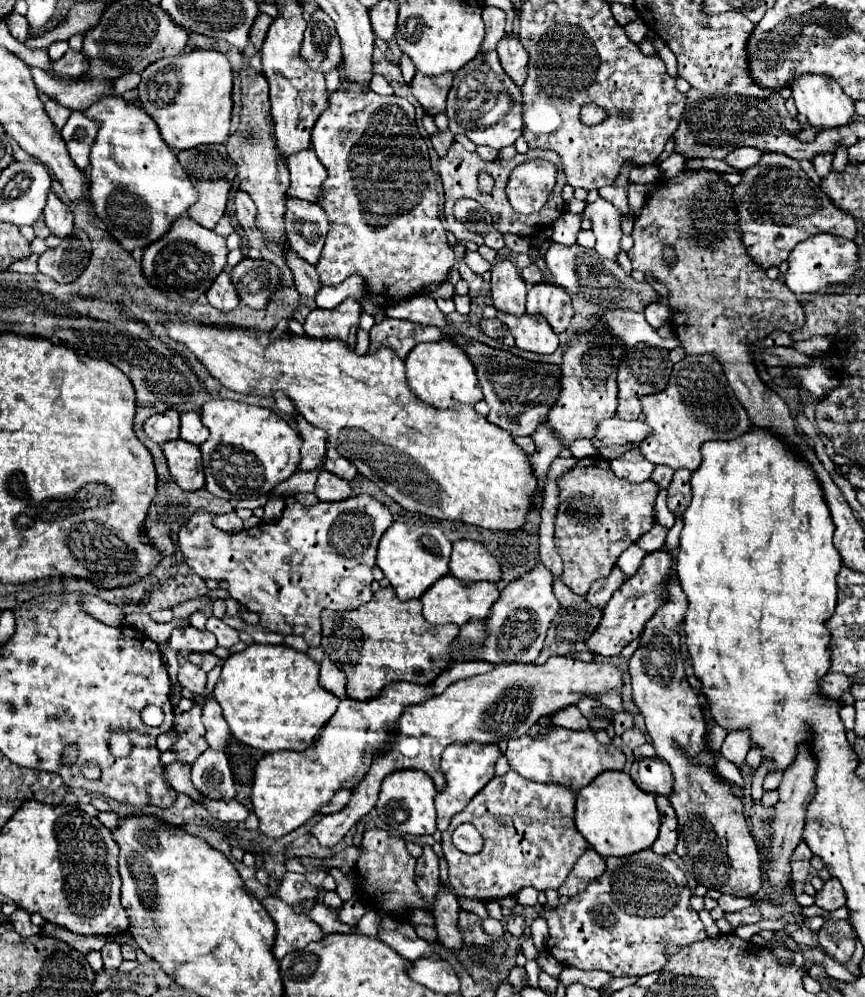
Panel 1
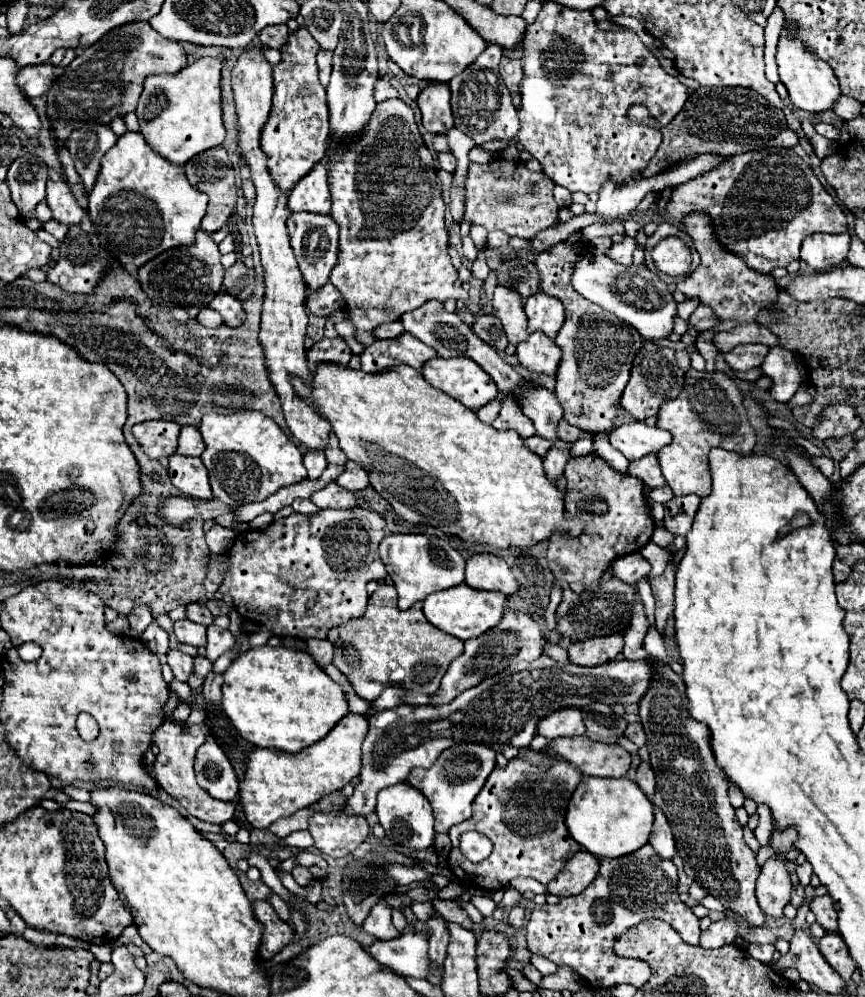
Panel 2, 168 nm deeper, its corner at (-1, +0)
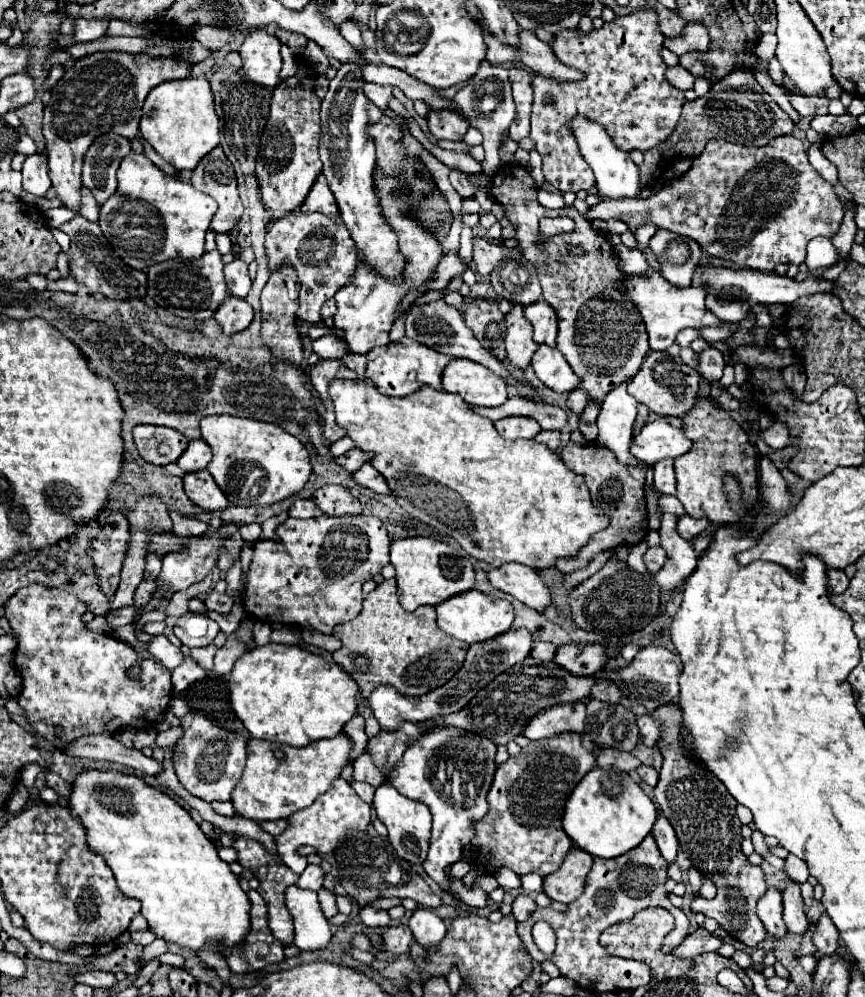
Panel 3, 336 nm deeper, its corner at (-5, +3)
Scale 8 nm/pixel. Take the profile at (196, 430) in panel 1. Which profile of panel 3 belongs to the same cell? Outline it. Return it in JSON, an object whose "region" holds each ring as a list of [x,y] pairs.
{"region":[[[191,440],[187,450],[183,452],[183,456],[177,460],[177,464],[183,472],[205,470],[209,462],[211,462],[211,450],[203,440]]]}

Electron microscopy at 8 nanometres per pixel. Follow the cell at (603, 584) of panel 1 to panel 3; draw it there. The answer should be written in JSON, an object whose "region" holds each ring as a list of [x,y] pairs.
{"region":[[[655,546],[655,548],[649,548],[645,552],[645,566],[649,572],[657,572],[661,570],[661,566],[665,564],[667,556],[665,556],[665,550],[661,546]]]}

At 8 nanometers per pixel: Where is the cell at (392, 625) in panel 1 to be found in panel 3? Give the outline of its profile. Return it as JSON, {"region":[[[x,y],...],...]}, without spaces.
{"region":[[[395,578],[377,584],[377,588],[365,596],[361,614],[335,626],[333,636],[343,644],[333,652],[333,660],[359,684],[363,698],[381,684],[393,686],[403,696],[427,694],[453,678],[453,674],[463,666],[469,648],[469,644],[439,630],[433,606],[405,612],[397,600]]]}

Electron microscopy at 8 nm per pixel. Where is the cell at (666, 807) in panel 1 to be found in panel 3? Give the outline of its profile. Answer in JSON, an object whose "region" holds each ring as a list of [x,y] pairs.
{"region":[[[659,814],[655,826],[653,826],[653,836],[655,836],[655,842],[659,846],[659,852],[661,856],[667,860],[667,862],[675,862],[675,856],[677,856],[677,836],[675,836],[675,830],[673,826],[669,824],[669,820]]]}

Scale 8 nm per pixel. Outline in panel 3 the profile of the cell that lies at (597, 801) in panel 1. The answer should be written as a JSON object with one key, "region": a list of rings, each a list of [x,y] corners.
{"region":[[[595,766],[571,792],[565,804],[563,830],[575,846],[589,852],[591,856],[617,858],[639,846],[639,842],[651,832],[655,820],[657,808],[653,800],[641,790],[637,782],[633,782],[627,772]]]}

